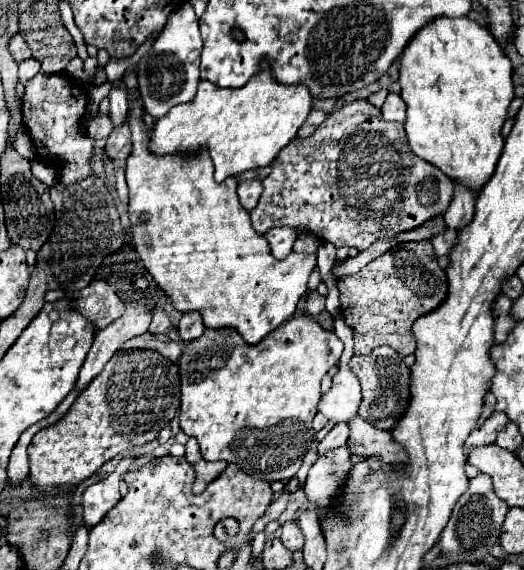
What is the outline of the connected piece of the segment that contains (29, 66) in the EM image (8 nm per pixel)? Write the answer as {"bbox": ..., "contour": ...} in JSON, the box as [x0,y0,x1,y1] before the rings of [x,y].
{"bbox":[18,57,40,83],"contour":[[[30,57],[30,59],[26,59],[26,61],[22,61],[22,63],[20,63],[18,77],[20,77],[20,81],[22,81],[22,83],[26,83],[26,81],[28,81],[30,77],[34,77],[38,71],[40,71],[40,61],[38,61],[38,59],[34,59],[34,57]]]}

